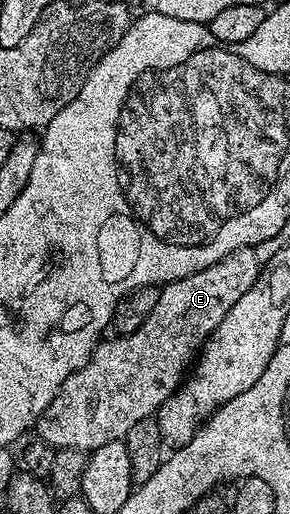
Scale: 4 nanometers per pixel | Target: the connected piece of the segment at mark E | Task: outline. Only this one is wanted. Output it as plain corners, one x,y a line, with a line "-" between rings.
244,246
210,264
210,268
202,268
202,272
167,283
160,291
158,304
154,304
154,312
138,332
101,341
88,363
62,384
34,427
35,433
40,433
39,441
57,450
91,452
102,448
102,444
123,440
138,420
153,417
181,385
184,369
193,365
194,355
214,328
222,324
226,312
258,280
261,269
261,255
253,247

